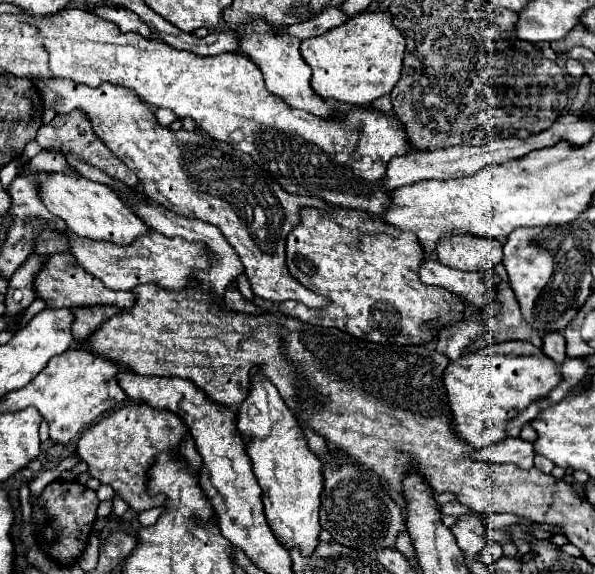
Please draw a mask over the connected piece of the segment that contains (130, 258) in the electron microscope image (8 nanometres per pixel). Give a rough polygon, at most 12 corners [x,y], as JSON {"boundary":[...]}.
{"boundary":[[155,230],[131,246],[67,238],[111,290],[183,290],[207,270],[201,242]]}

